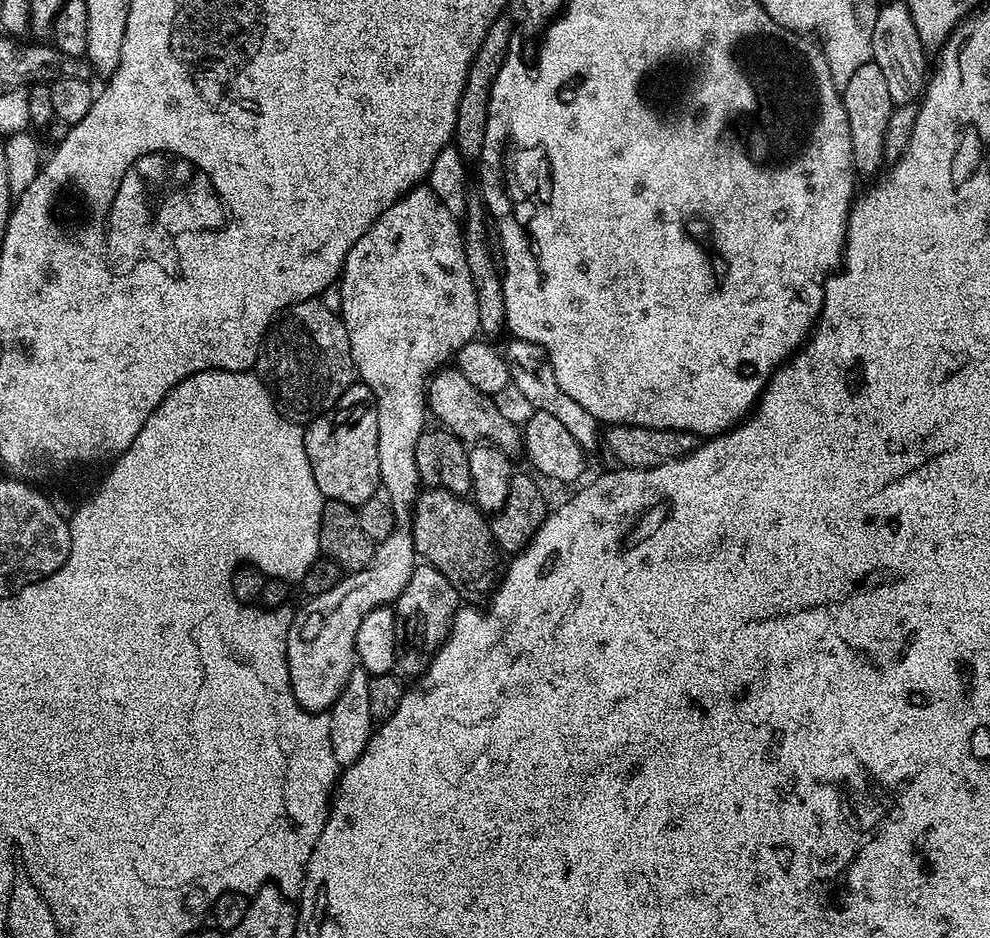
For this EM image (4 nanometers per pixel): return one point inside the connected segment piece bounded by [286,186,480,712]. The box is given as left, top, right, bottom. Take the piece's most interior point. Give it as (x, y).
(407, 300)

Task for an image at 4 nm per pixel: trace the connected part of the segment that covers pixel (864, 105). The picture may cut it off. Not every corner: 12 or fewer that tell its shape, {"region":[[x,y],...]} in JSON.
{"region":[[875,62],[842,88],[855,171],[875,177],[886,164],[894,107]]}

